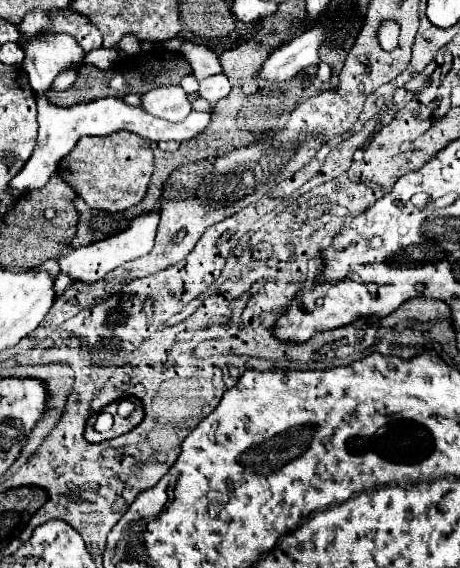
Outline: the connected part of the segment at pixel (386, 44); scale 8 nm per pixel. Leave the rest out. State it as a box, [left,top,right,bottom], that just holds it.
[377,20,399,52]

